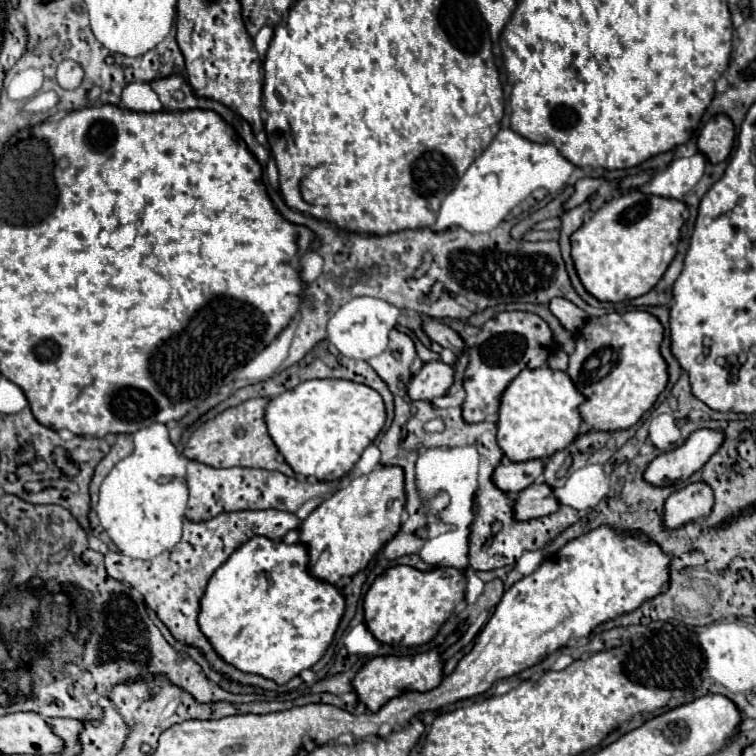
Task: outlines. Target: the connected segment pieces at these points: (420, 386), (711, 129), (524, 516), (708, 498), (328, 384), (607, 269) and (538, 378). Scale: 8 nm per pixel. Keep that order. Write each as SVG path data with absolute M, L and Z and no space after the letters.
M431 361L409 381L407 393L413 401L433 401L449 391L453 383L453 369L441 361Z
M717 115L699 133L697 147L707 157L707 161L715 165L729 157L733 141L735 141L733 123L729 123L729 119L725 119L725 115Z
M533 483L523 489L513 505L513 517L517 521L529 521L543 515L549 515L559 509L557 499L553 499L553 491L545 483Z
M691 483L675 491L665 501L663 525L665 529L679 529L689 521L707 519L713 507L713 491L707 483Z
M311 379L311 381L303 381L299 383L295 389L289 389L277 397L273 397L269 403L267 403L267 409L265 409L265 423L267 423L267 431L273 439L273 443L277 445L279 453L285 457L287 465L297 473L297 475L305 475L305 477L315 477L317 481L335 481L335 479L341 479L343 475L347 475L353 465L359 461L363 449L367 445L371 445L375 441L375 437L379 435L379 431L383 429L385 425L385 405L383 405L383 399L377 391L373 391L371 387L367 385L361 385L361 383L353 383L353 381L345 381L345 379Z
M639 191L607 201L571 235L571 257L583 287L599 301L627 301L649 293L673 261L685 203Z
M549 367L523 369L503 391L499 401L497 443L505 457L511 461L531 461L551 457L555 451L565 449L577 435L581 415L577 407L583 403L581 393L573 387L563 371Z

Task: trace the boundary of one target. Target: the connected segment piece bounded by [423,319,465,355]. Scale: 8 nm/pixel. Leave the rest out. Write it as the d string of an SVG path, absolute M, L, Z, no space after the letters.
M427 319L427 321L423 321L423 331L429 335L431 341L439 343L441 347L451 349L455 355L461 353L461 347L465 347L463 339L449 325L441 323L439 319Z

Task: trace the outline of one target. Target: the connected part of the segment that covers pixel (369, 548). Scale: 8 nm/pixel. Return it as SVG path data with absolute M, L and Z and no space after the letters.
M399 467L375 469L355 477L349 485L327 497L299 525L299 543L307 547L307 571L325 583L337 585L343 577L353 577L363 571L381 547L397 533L405 505L403 471Z

